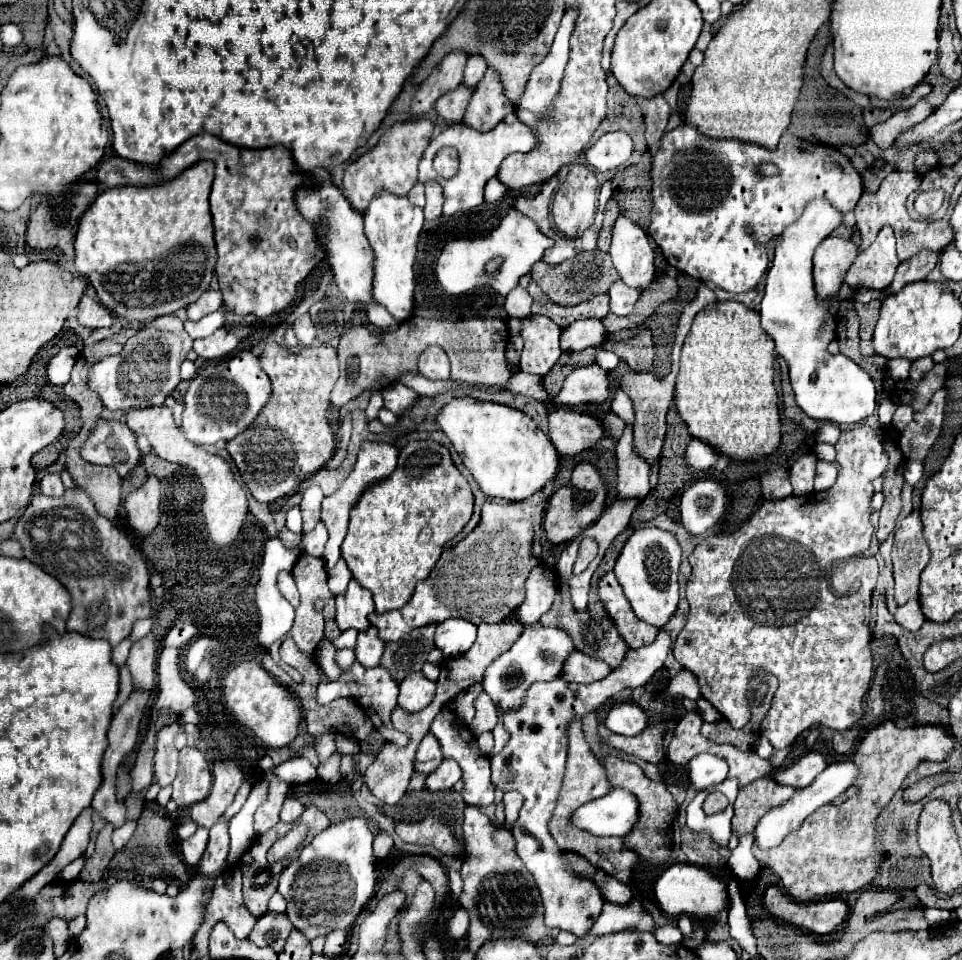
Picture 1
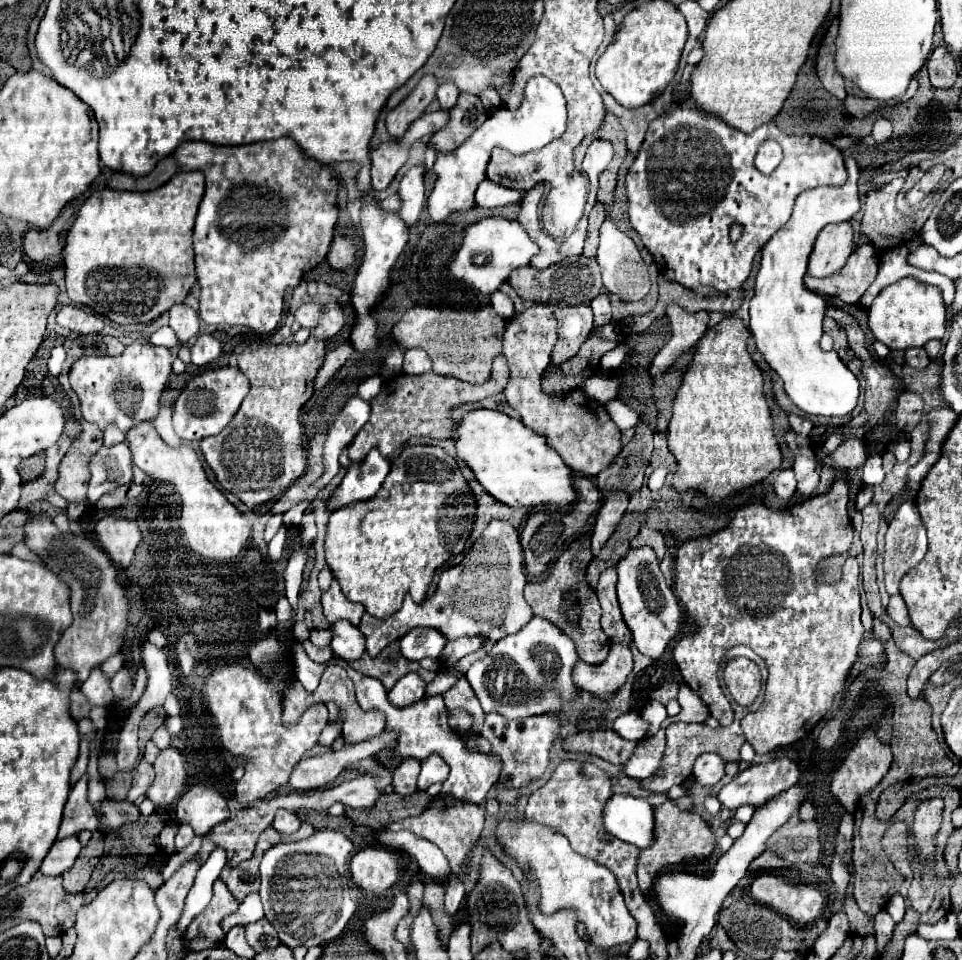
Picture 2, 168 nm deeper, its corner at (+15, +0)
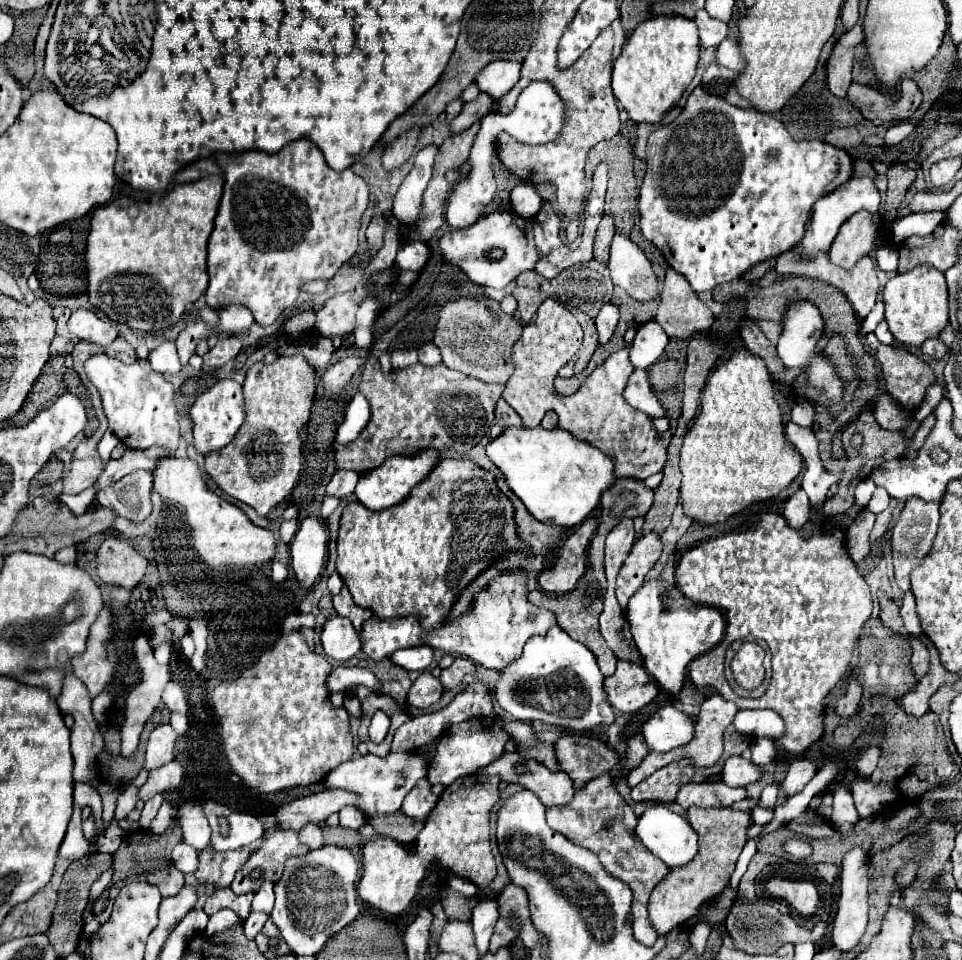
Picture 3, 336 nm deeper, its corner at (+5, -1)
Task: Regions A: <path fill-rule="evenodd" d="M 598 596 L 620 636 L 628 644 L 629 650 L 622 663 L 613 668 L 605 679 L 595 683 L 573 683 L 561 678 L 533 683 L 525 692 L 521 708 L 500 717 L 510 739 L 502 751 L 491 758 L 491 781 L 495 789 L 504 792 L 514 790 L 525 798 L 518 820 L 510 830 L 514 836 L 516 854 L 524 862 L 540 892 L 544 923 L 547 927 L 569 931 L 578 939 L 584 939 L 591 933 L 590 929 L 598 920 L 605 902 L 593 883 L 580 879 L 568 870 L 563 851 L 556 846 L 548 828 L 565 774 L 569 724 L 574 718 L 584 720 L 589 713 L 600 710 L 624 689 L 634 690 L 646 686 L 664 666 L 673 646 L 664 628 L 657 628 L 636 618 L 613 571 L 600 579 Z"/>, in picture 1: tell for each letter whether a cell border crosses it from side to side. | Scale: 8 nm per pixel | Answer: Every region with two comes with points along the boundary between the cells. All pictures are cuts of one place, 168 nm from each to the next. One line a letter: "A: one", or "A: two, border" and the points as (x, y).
A: two, border (659, 628), (652, 642), (629, 649)

